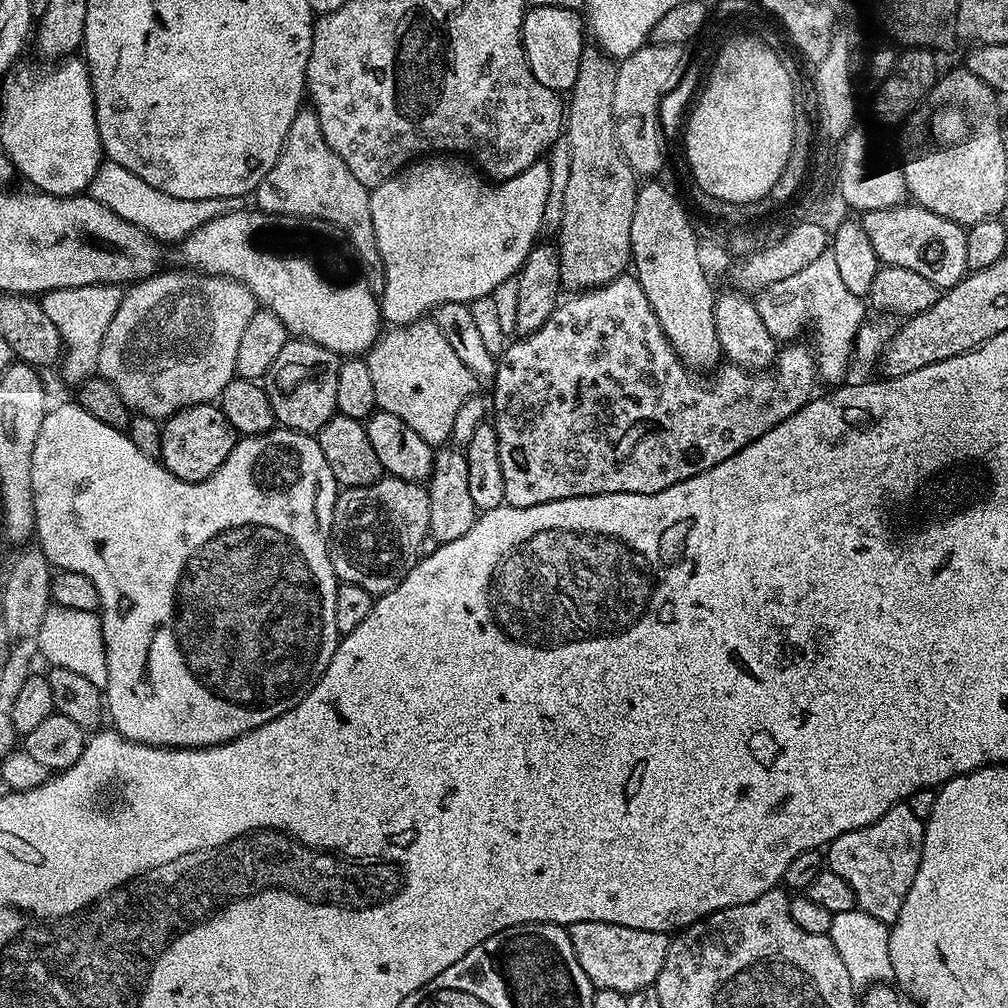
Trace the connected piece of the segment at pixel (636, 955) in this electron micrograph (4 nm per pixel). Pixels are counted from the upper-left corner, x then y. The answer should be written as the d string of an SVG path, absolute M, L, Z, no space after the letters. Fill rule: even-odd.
M601 920L574 922L567 925L567 930L570 946L574 946L574 958L578 958L578 966L586 970L586 978L590 978L593 989L605 988L627 994L634 990L653 987L662 970L662 962L666 962L669 937L662 932L634 930L630 926L618 926Z

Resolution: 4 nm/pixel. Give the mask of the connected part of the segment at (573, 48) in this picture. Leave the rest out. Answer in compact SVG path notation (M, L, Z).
M560 6L529 7L524 14L522 46L534 78L558 94L571 93L586 47L584 36L586 40L586 20L579 11Z

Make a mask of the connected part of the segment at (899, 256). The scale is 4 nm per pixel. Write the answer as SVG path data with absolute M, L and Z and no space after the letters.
M915 202L865 212L862 225L881 265L893 264L914 270L914 274L922 274L922 278L934 282L941 290L953 288L969 271L965 225L950 222L950 218L942 218L942 214L934 214Z

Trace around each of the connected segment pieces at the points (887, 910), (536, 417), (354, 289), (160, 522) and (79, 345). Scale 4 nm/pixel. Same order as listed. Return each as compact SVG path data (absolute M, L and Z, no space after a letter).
M901 802L886 810L878 822L870 822L870 826L862 826L858 830L850 830L834 838L826 848L826 864L838 878L844 879L854 890L856 908L859 911L878 918L878 922L891 926L902 910L902 902L906 902L906 894L910 894L910 886L914 882L914 874L918 874L918 862L922 862L922 842L924 841L925 821L914 818L907 803Z
M625 274L604 284L601 288L590 288L586 292L568 294L556 305L555 310L546 318L538 330L529 336L513 339L499 353L496 361L496 381L490 385L490 412L494 417L498 434L498 458L502 458L502 482L506 485L504 504L510 508L538 506L555 500L578 498L579 496L597 496L598 494L614 494L629 492L630 494L658 494L678 482L686 482L714 466L718 462L726 462L738 450L750 446L766 430L774 430L778 422L786 422L790 414L802 410L802 406L813 399L812 387L818 384L816 370L817 357L801 342L788 342L779 349L778 369L763 372L748 372L736 364L725 363L705 378L701 373L686 367L678 358L676 351L670 346L662 326L658 326L658 318L654 310L650 310L650 302L646 302L646 294L642 294L642 286L635 275Z
M233 210L228 212L225 216L215 216L210 222L206 222L198 230L194 230L185 240L179 241L178 249L180 248L180 260L185 269L195 270L197 273L206 276L230 276L233 280L240 284L245 284L249 290L254 294L257 305L261 308L269 308L270 311L280 318L282 322L288 327L289 333L293 337L309 340L318 346L322 346L326 350L335 352L341 358L356 358L361 354L367 353L368 349L376 343L378 337L381 335L382 317L380 314L380 306L378 303L377 293L368 284L368 281L363 278L357 280L343 280L340 277L340 260L336 256L328 256L328 252L324 249L324 236L319 232L317 225L311 220L301 220L299 216L272 216L269 212L262 212L259 210L251 210L252 212L239 212Z
M75 402L60 404L49 407L42 418L42 430L38 430L38 440L34 442L34 452L32 454L32 465L30 466L30 478L32 479L32 493L34 494L34 510L36 511L36 530L35 539L38 547L44 551L49 565L55 566L62 572L77 572L94 584L94 590L98 592L100 606L98 609L100 625L102 626L102 638L104 639L104 649L106 650L106 670L108 671L108 687L106 689L106 716L112 719L111 727L125 736L127 740L133 740L139 744L149 744L155 748L209 748L230 742L282 714L286 714L318 681L330 666L330 658L334 658L336 645L340 643L341 633L337 632L334 626L334 598L336 597L336 585L338 583L330 554L328 553L328 536L332 532L332 519L334 518L334 506L338 495L338 485L334 474L330 470L330 465L326 463L326 454L322 454L322 446L315 435L306 432L295 432L289 428L279 426L273 427L271 432L263 432L261 436L246 436L237 439L234 450L222 462L222 466L210 478L202 482L186 482L164 467L159 459L146 457L134 446L127 431L106 426L106 422L98 422L98 418L93 418L91 414L86 414L82 406Z
M114 284L63 288L43 293L39 297L42 310L46 310L46 318L50 318L54 326L58 326L64 376L72 386L79 385L81 380L87 380L97 371L98 350L102 350L102 338L106 338L106 326L110 326L110 318L114 318L123 297L124 292Z

